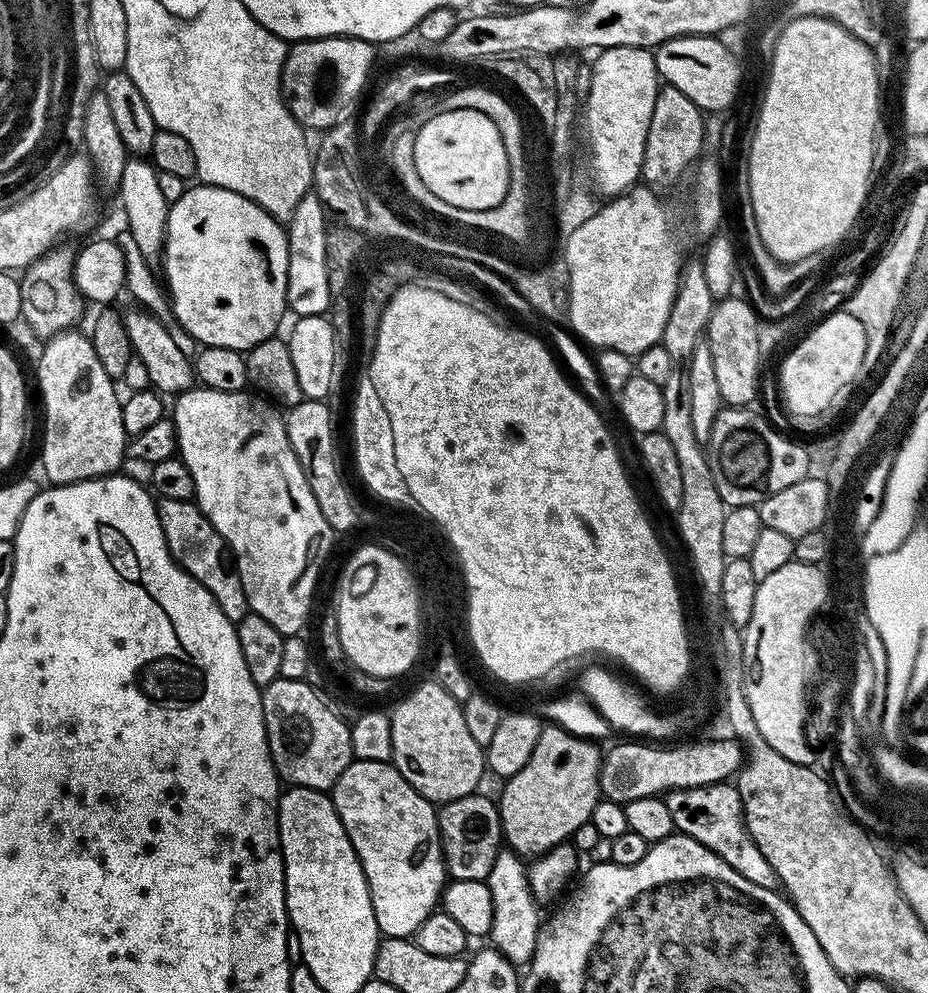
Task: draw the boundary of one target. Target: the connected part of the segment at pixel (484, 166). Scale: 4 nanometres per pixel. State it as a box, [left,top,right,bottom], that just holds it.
[414,110,510,210]

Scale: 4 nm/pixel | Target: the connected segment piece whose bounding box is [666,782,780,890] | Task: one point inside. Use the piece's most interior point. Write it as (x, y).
(713, 814)

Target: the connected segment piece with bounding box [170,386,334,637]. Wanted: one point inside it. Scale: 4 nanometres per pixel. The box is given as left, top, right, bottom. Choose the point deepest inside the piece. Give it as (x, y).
(249, 483)

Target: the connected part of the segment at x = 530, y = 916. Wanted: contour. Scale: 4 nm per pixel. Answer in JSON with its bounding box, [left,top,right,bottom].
[486,848,540,965]

